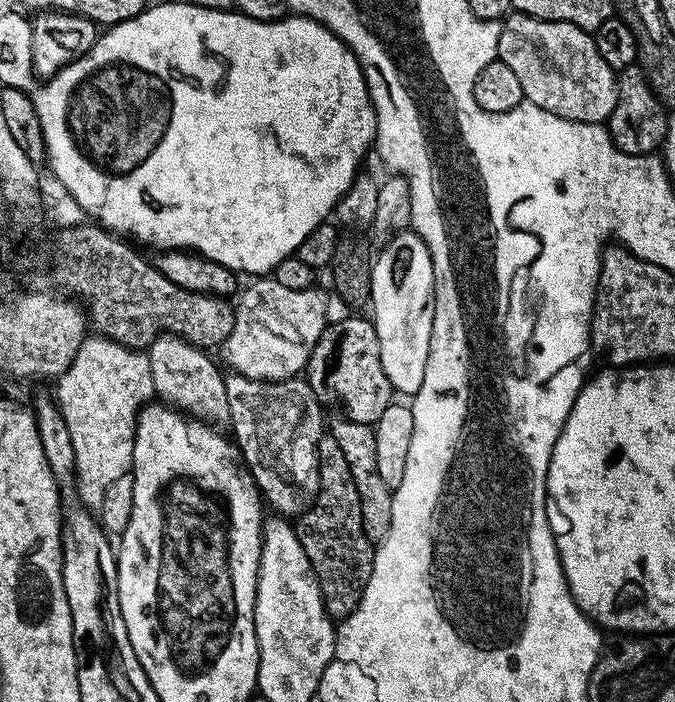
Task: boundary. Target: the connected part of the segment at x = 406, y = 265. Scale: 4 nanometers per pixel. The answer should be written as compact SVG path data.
M411 230L398 233L393 240L383 245L382 252L384 268L377 267L374 272L370 316L378 334L382 370L386 370L392 391L399 395L401 392L404 398L411 398L422 386L422 378L426 378L426 358L430 354L430 334L434 326L434 262L430 250L426 250L426 242L422 242L420 235Z

